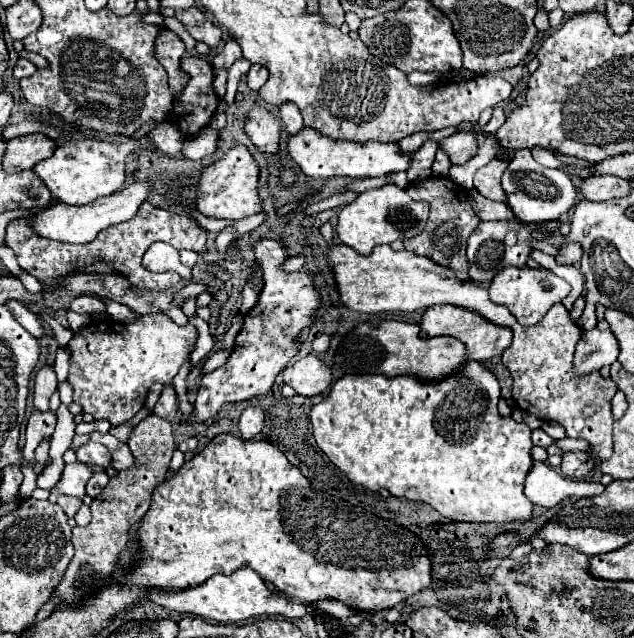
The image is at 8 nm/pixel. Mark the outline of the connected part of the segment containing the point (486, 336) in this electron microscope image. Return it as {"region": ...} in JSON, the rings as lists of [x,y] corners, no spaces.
{"region":[[[438,304],[424,312],[420,320],[420,336],[432,338],[432,336],[454,336],[460,342],[464,342],[468,350],[468,358],[476,362],[484,362],[492,356],[500,356],[510,344],[512,344],[512,330],[500,328],[496,324],[488,324],[482,316],[476,316],[472,312],[466,312],[466,308],[452,308],[450,304]]]}

